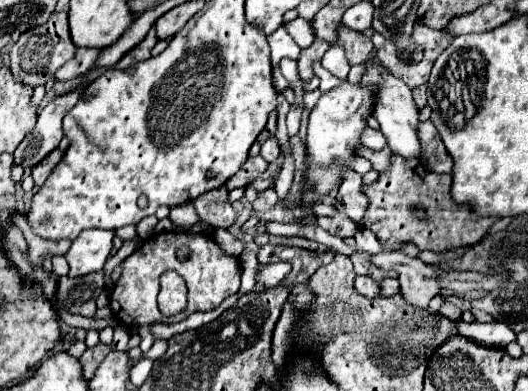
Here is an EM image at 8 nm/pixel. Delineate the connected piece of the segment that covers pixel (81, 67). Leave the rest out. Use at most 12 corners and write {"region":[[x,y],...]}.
{"region":[[78,49],[74,61],[56,71],[66,81],[96,65],[102,49]]}

